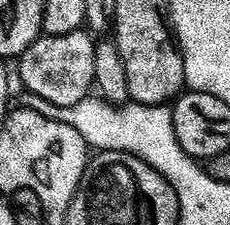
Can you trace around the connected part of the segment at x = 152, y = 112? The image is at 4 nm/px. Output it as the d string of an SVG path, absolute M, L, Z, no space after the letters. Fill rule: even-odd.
M27 93L19 98L18 103L19 106L41 111L54 121L62 121L66 125L78 129L78 133L82 133L89 148L100 151L130 152L134 157L146 161L146 165L153 167L164 179L168 176L168 171L164 171L164 167L160 167L160 163L164 163L164 159L172 159L172 179L209 179L212 176L197 160L185 153L182 145L176 140L171 106L131 102L129 105L119 107L89 97L78 101L78 105L73 107L59 107L50 101L42 101ZM156 159L160 159L160 163L156 163Z

